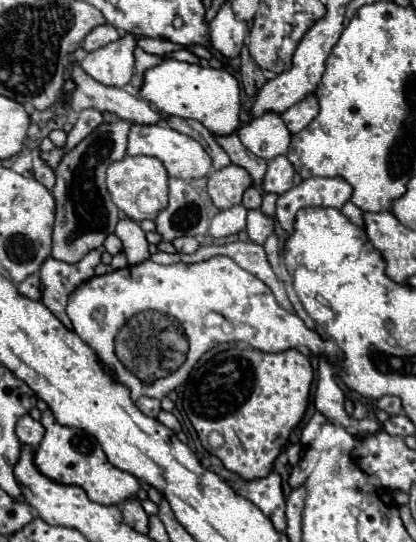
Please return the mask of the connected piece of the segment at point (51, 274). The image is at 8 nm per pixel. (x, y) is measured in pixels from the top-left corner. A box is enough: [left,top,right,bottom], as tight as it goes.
[39,250,101,328]

